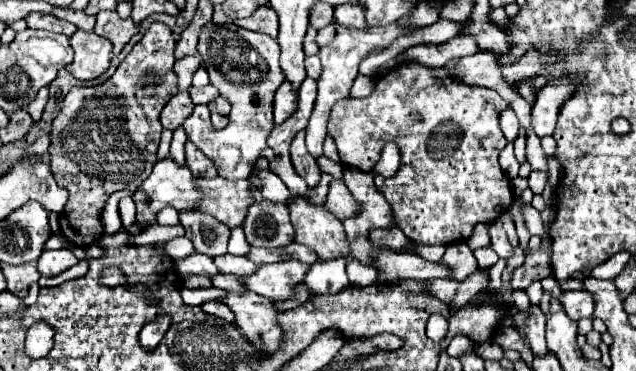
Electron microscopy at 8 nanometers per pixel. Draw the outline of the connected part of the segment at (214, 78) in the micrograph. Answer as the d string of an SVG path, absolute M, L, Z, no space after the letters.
M209 22L199 36L197 50L209 72L211 84L221 90L223 98L231 100L233 108L227 128L219 132L195 132L195 118L187 118L183 122L187 138L213 160L221 178L249 178L255 162L267 148L267 136L273 130L273 96L285 80L279 66L279 44L263 32L243 30L235 24Z

